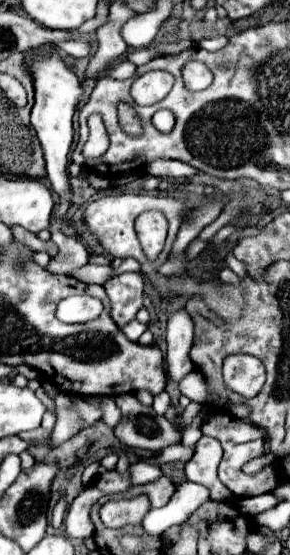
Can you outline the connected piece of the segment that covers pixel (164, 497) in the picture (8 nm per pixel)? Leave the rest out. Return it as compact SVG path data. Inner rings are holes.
M162 475L160 479L156 479L156 481L152 481L152 483L138 485L138 487L130 487L130 489L124 493L124 497L132 497L132 495L144 493L144 495L148 495L152 507L162 507L162 505L166 505L166 503L170 501L174 489L176 489L174 483L172 483L166 475Z

